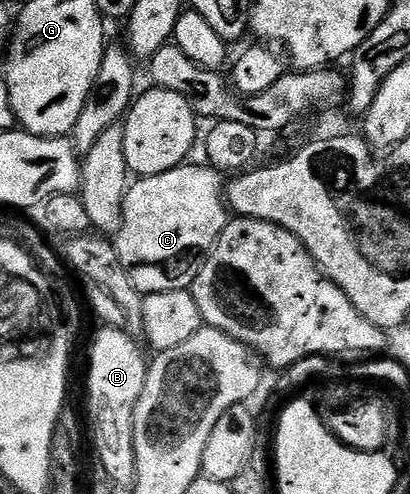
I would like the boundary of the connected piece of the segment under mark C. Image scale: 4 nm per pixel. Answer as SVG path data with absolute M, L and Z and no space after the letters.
M210 165L174 166L169 172L132 181L123 197L123 223L113 241L121 264L129 272L138 290L156 294L166 290L186 290L197 280L207 256L229 221L229 207L225 201L225 178Z

